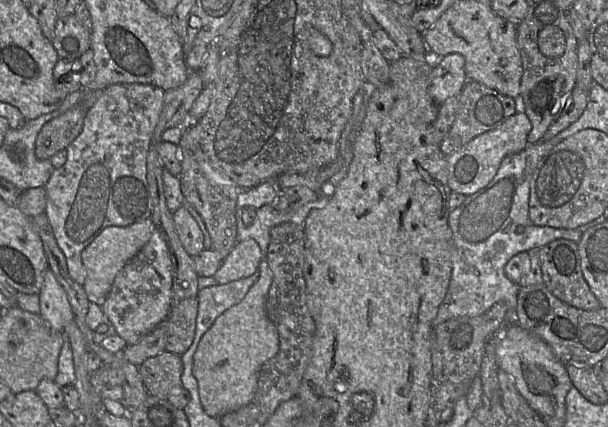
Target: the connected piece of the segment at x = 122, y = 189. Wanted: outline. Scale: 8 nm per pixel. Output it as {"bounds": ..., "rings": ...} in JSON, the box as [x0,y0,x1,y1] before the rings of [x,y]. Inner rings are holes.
{"bounds":[44,83,166,285],"rings":[[[117,83],[104,88],[99,93],[89,93],[85,103],[85,105],[88,106],[82,131],[66,148],[67,159],[64,165],[53,170],[49,180],[44,186],[46,190],[46,207],[44,214],[50,222],[58,246],[65,255],[70,276],[81,285],[84,284],[86,279],[86,268],[83,265],[81,253],[103,229],[109,226],[128,226],[151,217],[153,204],[147,181],[147,156],[152,143],[152,136],[163,107],[165,93],[166,91],[160,87],[142,83]]]}

